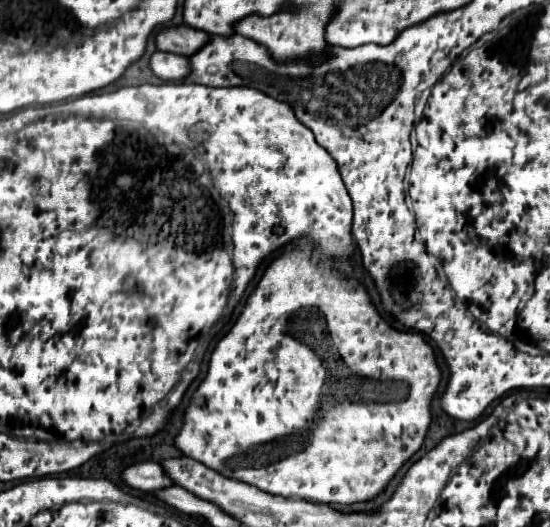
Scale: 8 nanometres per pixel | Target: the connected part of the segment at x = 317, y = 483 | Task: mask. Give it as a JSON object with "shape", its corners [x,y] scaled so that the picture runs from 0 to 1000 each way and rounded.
{"shape":[[[558,459],[558,463],[544,463],[540,471],[525,467],[518,482],[511,482],[507,490],[493,497],[475,535],[467,539],[449,577],[442,581],[438,600],[387,664],[380,683],[380,706],[347,755],[347,767],[336,782],[336,805],[318,831],[318,843],[336,865],[347,865],[351,873],[369,877],[380,888],[391,888],[395,896],[405,896],[409,903],[431,907],[438,915],[453,915],[489,937],[504,937],[518,945],[522,941],[547,945],[547,949],[565,949],[584,956],[649,956],[693,937],[700,922],[707,918],[707,911],[718,903],[718,896],[765,850],[773,820],[784,801],[780,763],[798,732],[802,706],[795,698],[787,660],[765,638],[751,630],[715,626],[715,619],[707,619],[689,600],[685,584],[667,562],[667,550],[653,535],[620,528],[605,512],[584,505],[580,490],[584,490],[584,478],[569,474],[569,467]]]}

